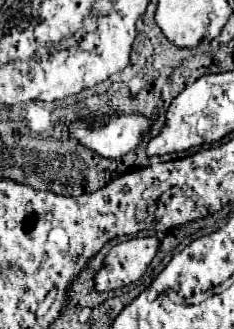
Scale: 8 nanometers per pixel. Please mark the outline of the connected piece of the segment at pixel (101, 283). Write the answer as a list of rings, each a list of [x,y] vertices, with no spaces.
[[[155,236],[131,238],[113,246],[95,276],[95,288],[99,292],[109,292],[137,282],[149,268],[157,250],[159,240]]]

